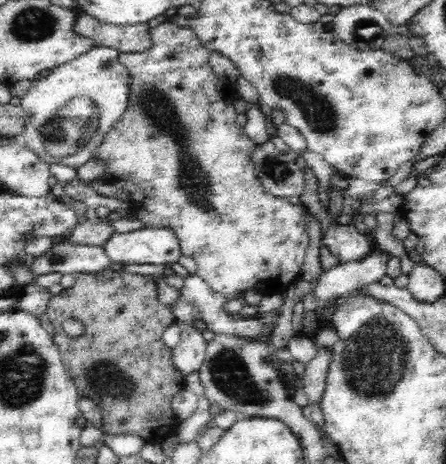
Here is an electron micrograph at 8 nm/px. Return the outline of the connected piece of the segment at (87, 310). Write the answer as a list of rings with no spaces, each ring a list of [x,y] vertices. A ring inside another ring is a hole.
[[[106,268],[97,273],[77,273],[75,275],[75,281],[76,284],[74,284],[72,288],[64,289],[60,294],[56,294],[56,296],[50,296],[48,310],[46,310],[44,314],[44,316],[48,316],[50,322],[56,326],[56,338],[54,338],[54,340],[56,340],[55,343],[58,345],[58,349],[60,349],[60,355],[62,355],[62,362],[64,363],[66,372],[75,382],[80,396],[90,398],[90,400],[96,402],[99,408],[102,409],[101,415],[103,421],[99,429],[106,434],[106,436],[134,434],[134,436],[141,436],[145,439],[146,443],[160,443],[166,435],[174,434],[179,426],[178,418],[170,404],[172,398],[176,396],[179,390],[182,390],[184,376],[182,376],[182,373],[178,371],[178,369],[174,368],[174,363],[172,362],[173,348],[168,348],[166,343],[162,340],[164,330],[175,322],[174,315],[166,305],[160,302],[158,298],[158,287],[156,287],[156,281],[153,279],[152,275],[140,275],[128,273],[123,269],[114,271]],[[68,318],[79,320],[84,325],[85,333],[82,334],[82,336],[72,338],[64,332],[62,322]]]

